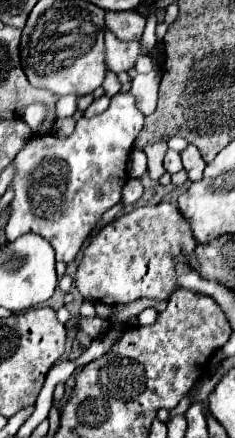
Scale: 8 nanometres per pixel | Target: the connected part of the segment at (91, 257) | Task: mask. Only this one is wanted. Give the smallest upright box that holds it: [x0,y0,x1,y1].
[77,202,195,306]

